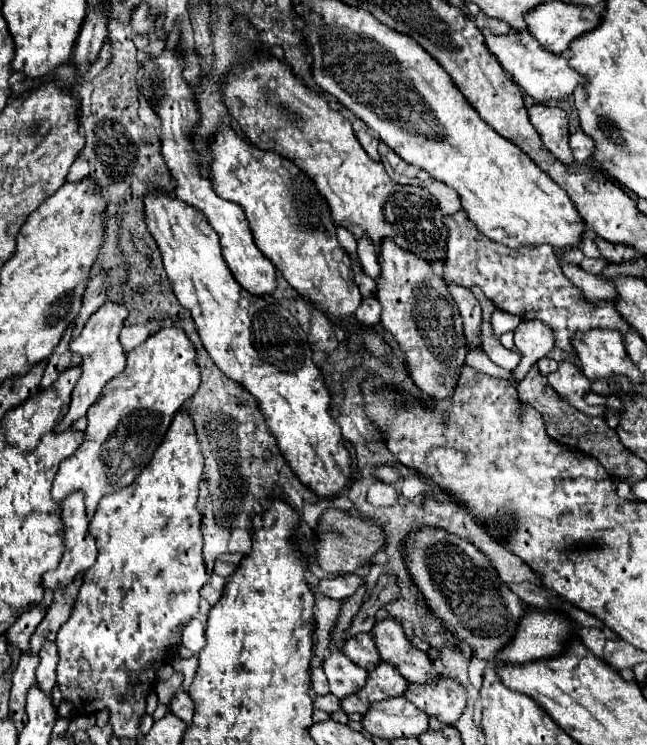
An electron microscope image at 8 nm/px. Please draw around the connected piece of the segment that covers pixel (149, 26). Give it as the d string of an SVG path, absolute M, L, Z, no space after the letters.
M140 6L140 8L132 14L132 26L134 26L136 32L140 32L140 34L148 34L148 32L152 32L152 30L156 28L146 14L148 14L148 8L146 8L146 6Z

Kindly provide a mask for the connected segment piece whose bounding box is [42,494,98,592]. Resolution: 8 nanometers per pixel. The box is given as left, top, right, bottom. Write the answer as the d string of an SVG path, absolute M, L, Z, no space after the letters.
M74 494L74 498L66 498L62 504L62 526L64 526L64 554L56 570L50 570L42 578L42 586L46 590L60 590L74 582L74 578L86 572L98 556L94 538L88 534L88 522L84 514L84 498L82 494Z

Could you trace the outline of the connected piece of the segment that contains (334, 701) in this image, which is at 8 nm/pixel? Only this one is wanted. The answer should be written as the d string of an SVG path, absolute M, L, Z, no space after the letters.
M324 694L324 696L314 696L314 708L320 708L324 712L338 712L340 706L338 706L338 698L334 698L334 694Z

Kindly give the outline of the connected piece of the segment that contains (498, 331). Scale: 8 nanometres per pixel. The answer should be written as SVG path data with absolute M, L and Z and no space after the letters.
M496 310L490 318L490 324L492 324L492 336L494 338L500 338L504 332L510 332L514 330L514 326L518 326L518 322L522 322L520 318L514 318L512 314L506 314L502 310Z

